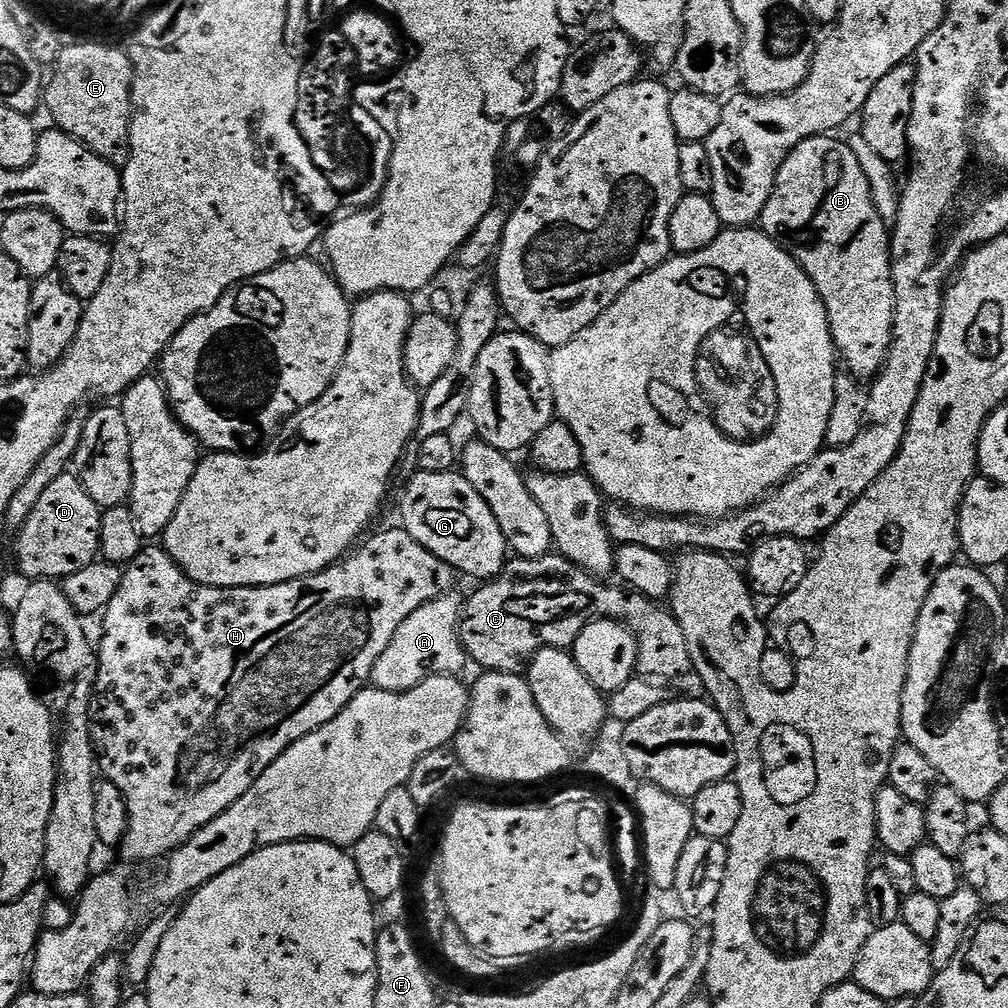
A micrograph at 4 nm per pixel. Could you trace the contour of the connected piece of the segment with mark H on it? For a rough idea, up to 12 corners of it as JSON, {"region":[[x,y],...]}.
{"region":[[403,527],[202,586],[141,547],[88,706],[163,861],[458,579]]}

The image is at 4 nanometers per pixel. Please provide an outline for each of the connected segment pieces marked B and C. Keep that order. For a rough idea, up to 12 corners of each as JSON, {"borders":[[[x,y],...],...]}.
{"borders":[[[811,136],[759,227],[814,282],[839,359],[880,375],[890,228],[854,150]],[[559,554],[509,559],[463,601],[460,645],[519,673],[611,618],[637,677],[692,672],[671,611]]]}

